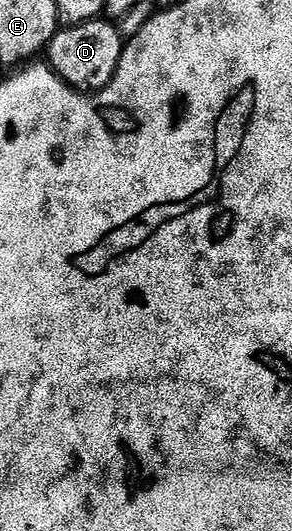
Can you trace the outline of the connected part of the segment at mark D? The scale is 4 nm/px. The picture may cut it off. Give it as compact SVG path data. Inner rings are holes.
M98 16L77 25L66 25L58 29L47 47L47 65L58 76L82 92L96 92L113 79L123 49L123 34L112 21Z

